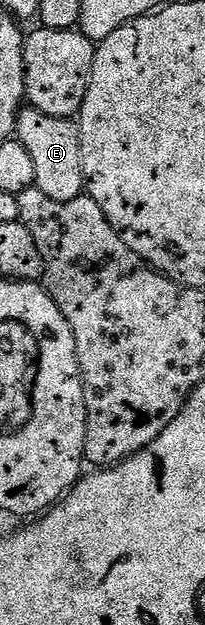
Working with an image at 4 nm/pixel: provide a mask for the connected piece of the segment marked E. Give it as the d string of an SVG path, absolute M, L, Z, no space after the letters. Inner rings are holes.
M29 107L23 108L18 115L16 140L28 150L36 171L35 186L44 191L48 199L68 203L68 199L83 196L86 180L82 174L80 135L73 120L44 115L44 111L36 111Z

